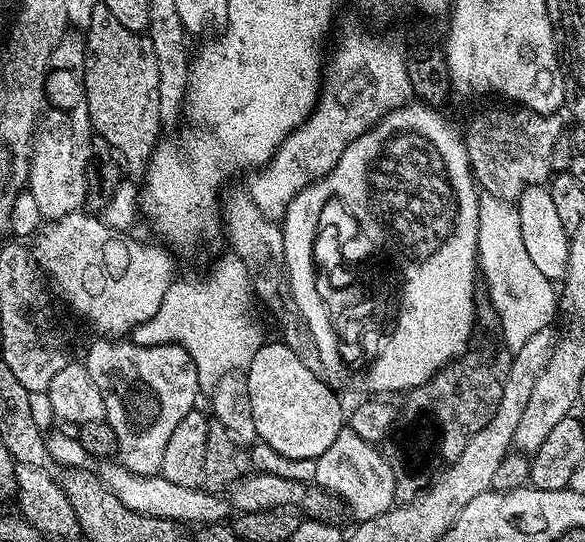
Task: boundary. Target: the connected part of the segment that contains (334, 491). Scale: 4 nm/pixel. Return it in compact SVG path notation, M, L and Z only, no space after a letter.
M344 429L336 437L336 441L332 441L328 449L324 449L322 456L315 459L316 475L313 482L341 500L345 510L347 507L358 521L380 517L395 506L394 474L385 454L378 450L375 444L364 441L364 437L360 437L355 431Z

